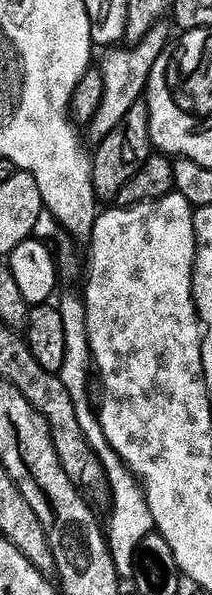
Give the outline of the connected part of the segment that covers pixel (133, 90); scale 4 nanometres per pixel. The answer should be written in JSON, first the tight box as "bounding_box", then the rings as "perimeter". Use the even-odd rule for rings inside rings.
{"bounding_box":[89,23,172,142],"perimeter":[[[167,23],[155,25],[153,31],[149,31],[149,35],[145,35],[145,39],[136,41],[127,47],[131,49],[115,47],[108,52],[111,54],[104,59],[103,65],[101,64],[105,95],[101,95],[101,107],[97,107],[97,115],[89,126],[92,142],[103,141],[105,135],[109,135],[109,131],[113,131],[113,127],[117,127],[117,123],[121,123],[121,119],[125,119],[125,115],[129,115],[129,107],[140,104],[144,100],[149,75],[153,71],[157,59],[164,56],[163,48],[166,47],[167,40],[171,37],[172,26],[168,25]]]}

